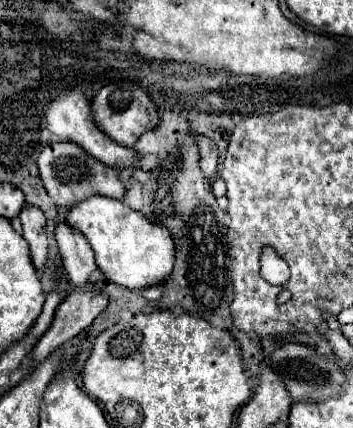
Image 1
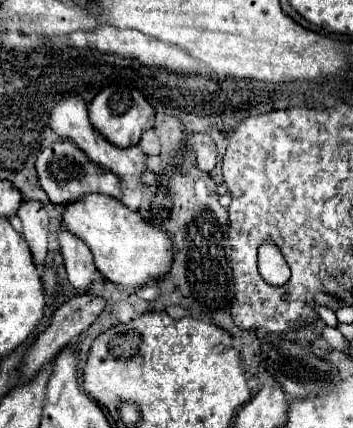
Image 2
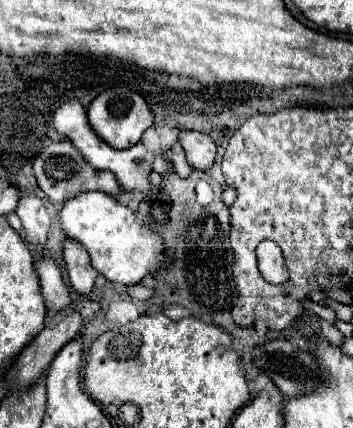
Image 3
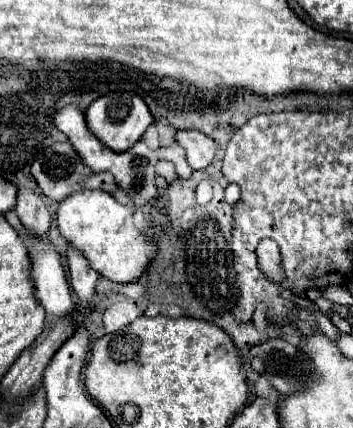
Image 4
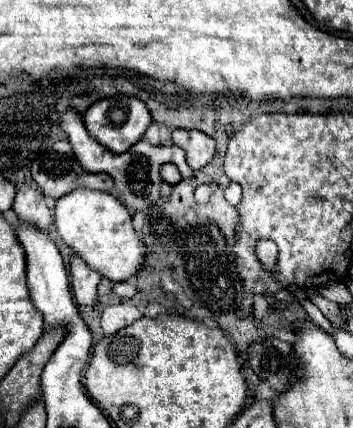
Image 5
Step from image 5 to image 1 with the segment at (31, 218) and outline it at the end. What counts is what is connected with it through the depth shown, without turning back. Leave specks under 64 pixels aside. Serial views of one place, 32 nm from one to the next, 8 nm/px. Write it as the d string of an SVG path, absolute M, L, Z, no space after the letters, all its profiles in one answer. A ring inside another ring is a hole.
M26 206L20 212L20 220L24 226L22 236L26 238L26 242L30 244L30 258L32 264L38 272L42 272L44 262L46 262L46 248L48 248L48 240L46 240L46 218L38 208Z

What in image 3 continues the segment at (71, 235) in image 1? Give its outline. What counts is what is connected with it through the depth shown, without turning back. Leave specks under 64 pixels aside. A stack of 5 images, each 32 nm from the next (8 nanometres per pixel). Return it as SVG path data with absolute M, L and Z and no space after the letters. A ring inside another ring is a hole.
M66 236L62 244L64 244L64 262L68 270L68 280L82 298L88 298L98 272L94 270L90 256L80 242Z

